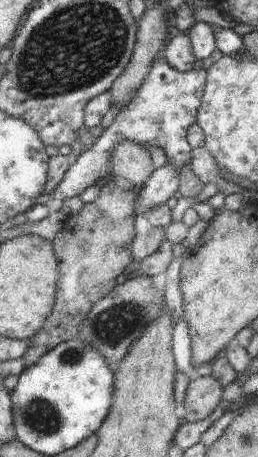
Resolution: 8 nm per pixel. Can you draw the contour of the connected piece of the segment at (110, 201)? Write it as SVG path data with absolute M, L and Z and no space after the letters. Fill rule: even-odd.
M116 181L109 183L100 190L100 195L96 201L91 204L85 204L80 214L70 215L64 222L60 233L51 241L53 250L58 262L59 276L56 284L55 302L52 306L52 311L44 320L42 327L36 335L33 335L29 340L29 346L22 356L25 369L36 365L36 362L51 349L54 349L62 342L70 341L72 338L81 335L81 325L88 317L88 312L91 307L100 301L104 296L107 296L112 288L117 284L116 277L124 274L124 269L133 260L131 258L131 243L136 234L134 231L135 199L137 198L138 190L122 191L117 186Z

